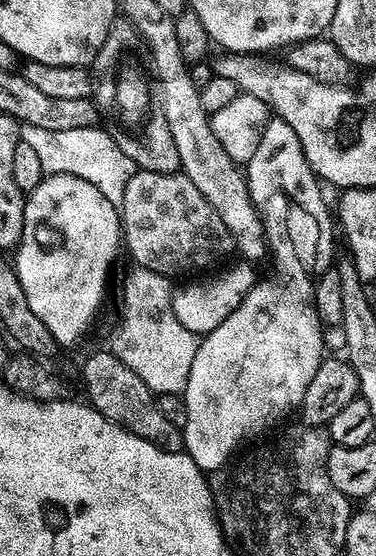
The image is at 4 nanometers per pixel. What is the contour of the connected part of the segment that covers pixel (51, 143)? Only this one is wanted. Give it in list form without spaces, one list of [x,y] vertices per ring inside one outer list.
[[[22,124],[19,129],[20,140],[35,150],[39,163],[43,163],[46,174],[71,173],[87,179],[111,204],[124,206],[127,183],[139,172],[139,166],[120,149],[118,138],[112,133],[104,133],[101,127],[73,130],[47,131],[46,128]]]

